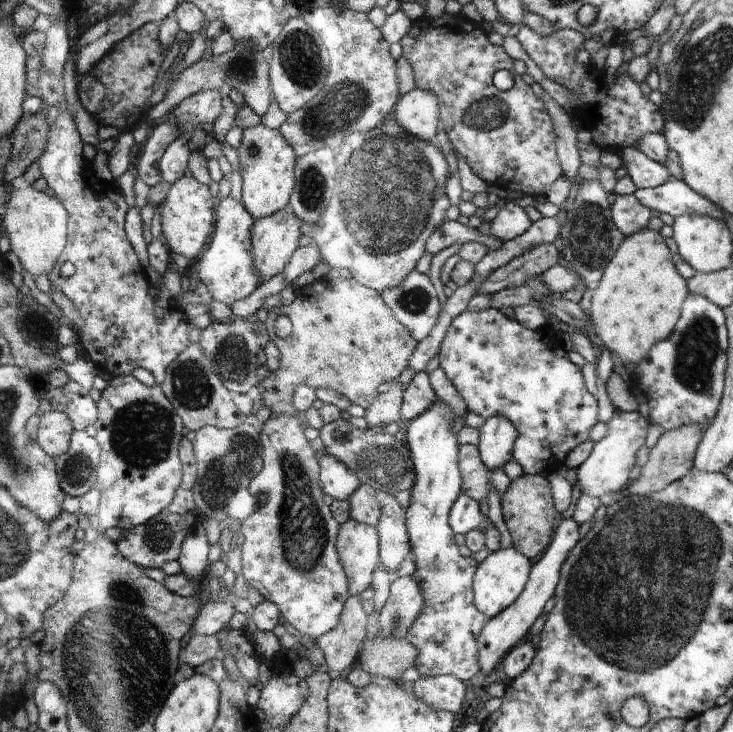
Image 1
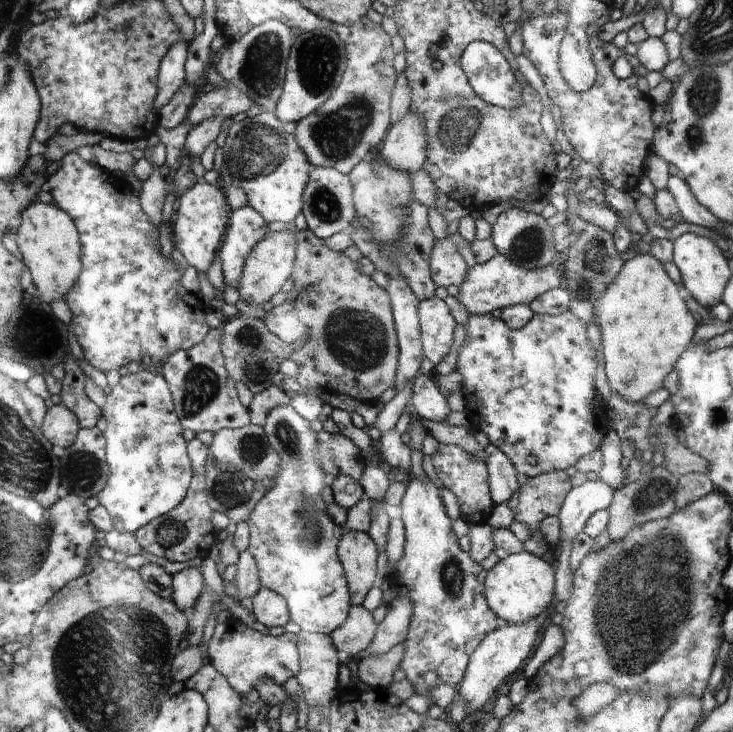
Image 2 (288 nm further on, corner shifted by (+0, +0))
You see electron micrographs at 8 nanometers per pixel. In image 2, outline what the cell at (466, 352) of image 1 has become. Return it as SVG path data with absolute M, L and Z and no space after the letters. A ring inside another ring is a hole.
M569 310L559 314L559 316L539 316L539 314L533 314L533 318L519 330L513 330L509 328L501 318L493 318L491 314L485 314L485 316L471 316L467 318L467 324L465 324L465 336L463 336L463 344L457 352L457 362L455 362L455 370L459 376L461 376L461 392L463 392L463 398L465 398L465 416L467 420L471 422L471 428L475 432L483 432L489 440L491 446L499 448L515 466L517 474L525 474L527 478L535 478L535 476L541 476L541 474L551 474L551 472L561 472L569 466L573 466L577 460L581 460L583 456L589 456L591 452L595 452L595 448L599 446L599 440L603 438L603 434L607 432L609 428L609 422L601 420L599 418L599 408L593 406L593 372L595 372L595 350L589 346L587 338L585 338L585 324L581 324ZM527 454L533 454L535 456L535 462L533 464L527 464L525 462L525 456Z

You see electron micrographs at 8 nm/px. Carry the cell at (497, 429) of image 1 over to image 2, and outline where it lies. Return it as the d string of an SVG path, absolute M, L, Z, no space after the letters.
M485 446L485 458L487 466L487 484L489 484L489 498L493 500L493 506L505 504L511 494L519 488L517 486L517 470L513 462L495 446Z

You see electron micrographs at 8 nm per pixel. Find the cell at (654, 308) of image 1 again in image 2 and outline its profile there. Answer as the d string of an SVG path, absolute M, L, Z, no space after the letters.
M641 248L625 266L619 270L615 280L605 288L599 300L593 302L593 322L601 332L601 356L605 366L605 376L611 392L617 392L623 400L641 404L643 398L661 386L665 374L675 366L679 356L687 350L689 340L695 330L695 320L687 312L683 300L679 298L677 286L669 280L665 266L649 254L647 248Z

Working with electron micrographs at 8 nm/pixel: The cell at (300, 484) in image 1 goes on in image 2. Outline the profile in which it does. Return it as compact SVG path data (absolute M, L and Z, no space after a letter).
M291 406L275 408L267 418L265 432L281 458L281 470L273 480L273 488L249 518L249 550L257 560L263 588L285 596L289 602L291 622L303 632L331 636L349 618L351 592L335 552L341 528L335 526L321 498L321 488L329 484L329 476L319 462L319 432L313 430L311 420Z

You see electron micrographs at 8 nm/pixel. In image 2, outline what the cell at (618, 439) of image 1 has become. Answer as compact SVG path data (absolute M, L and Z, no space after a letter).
M589 476L585 482L579 486L573 486L559 508L559 522L561 522L561 534L573 538L583 532L589 516L595 512L607 510L609 504L613 502L613 488L607 486L605 482L599 482L595 476Z

